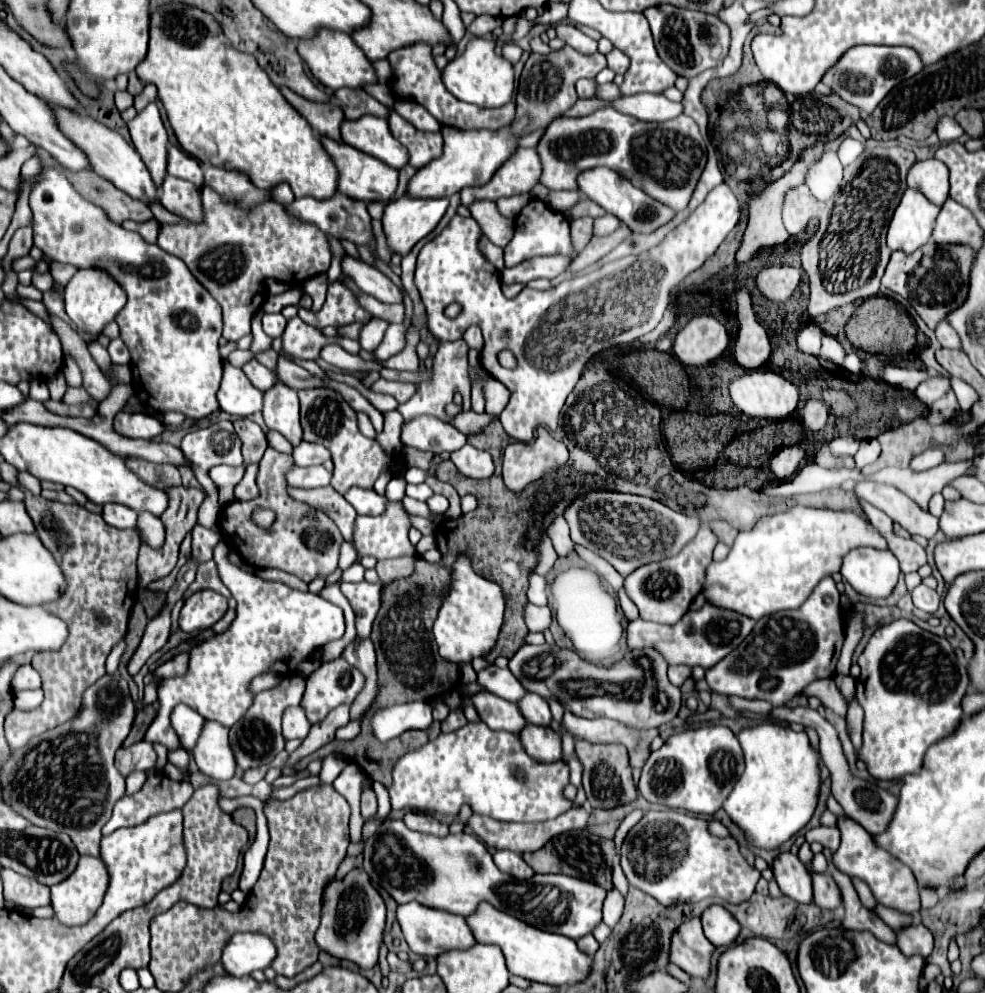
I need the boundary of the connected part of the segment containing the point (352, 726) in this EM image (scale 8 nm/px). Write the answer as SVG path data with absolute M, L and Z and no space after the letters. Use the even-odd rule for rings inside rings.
M353 720L353 722L349 722L343 730L339 730L339 734L337 734L337 738L339 740L351 740L351 738L355 738L357 734L359 734L359 720Z

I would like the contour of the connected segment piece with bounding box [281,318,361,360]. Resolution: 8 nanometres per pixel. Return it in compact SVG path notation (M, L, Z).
M293 318L287 322L283 332L283 352L291 358L299 360L317 360L323 346L337 343L351 354L358 354L361 346L356 340L345 337L327 337L319 328L305 324L301 318Z

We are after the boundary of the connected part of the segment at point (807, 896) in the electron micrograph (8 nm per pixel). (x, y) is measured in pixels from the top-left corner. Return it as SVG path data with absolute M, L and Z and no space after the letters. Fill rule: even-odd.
M781 852L773 860L771 868L775 874L775 882L779 884L779 888L785 896L789 896L801 904L813 902L813 888L811 888L809 874L795 854Z

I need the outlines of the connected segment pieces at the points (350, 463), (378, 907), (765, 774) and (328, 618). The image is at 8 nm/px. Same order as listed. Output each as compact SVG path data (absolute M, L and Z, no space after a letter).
M313 388L313 390L299 390L299 402L301 402L301 428L303 428L303 438L307 442L317 442L323 444L331 456L333 456L333 478L331 486L339 492L345 494L349 488L359 486L359 488L373 488L373 482L381 474L383 466L389 466L391 474L397 472L403 462L395 462L393 456L387 456L377 440L365 438L359 428L357 428L357 416L355 410L343 400L343 396L331 388Z
M355 868L345 876L343 882L331 880L323 896L323 914L321 926L317 930L317 944L321 950L351 960L361 968L373 968L379 958L379 942L383 940L385 928L385 904L379 892L371 886L365 870Z
M769 722L745 728L737 738L745 752L747 766L725 800L723 810L745 830L751 844L757 848L777 848L797 834L815 812L821 788L819 754L801 732Z
M225 540L213 548L213 560L223 584L237 600L237 618L227 632L191 650L191 662L185 676L165 678L159 686L161 708L149 726L145 740L151 744L159 742L169 752L182 748L169 724L175 704L183 702L207 720L215 720L231 728L251 706L253 694L249 692L249 682L255 676L269 670L277 674L291 674L301 662L309 660L309 654L317 648L331 640L339 640L345 634L343 610L337 604L331 604L319 594L299 592L281 582L267 582L255 574L243 572L229 562L229 546L225 546Z

